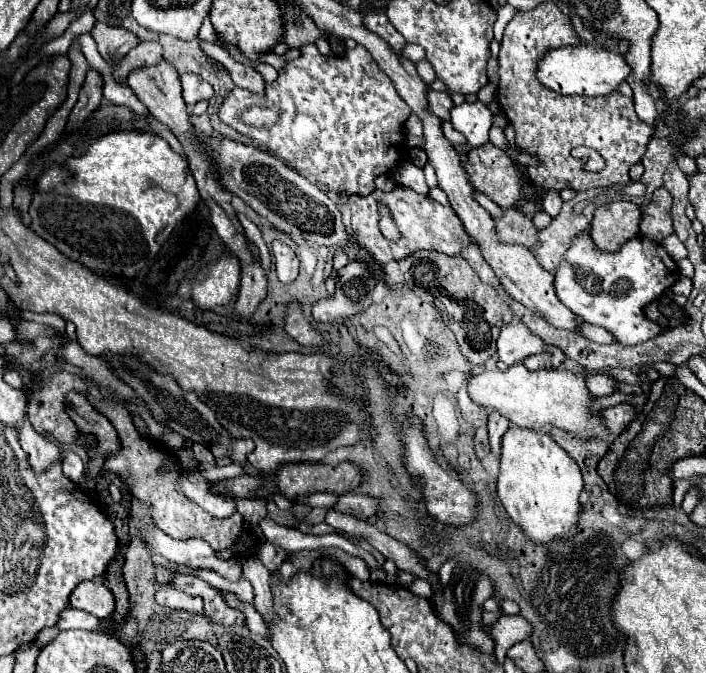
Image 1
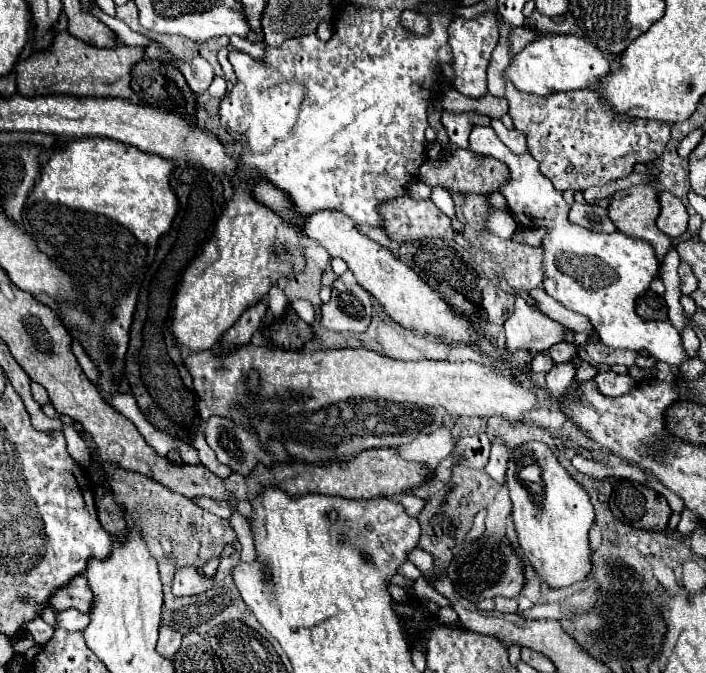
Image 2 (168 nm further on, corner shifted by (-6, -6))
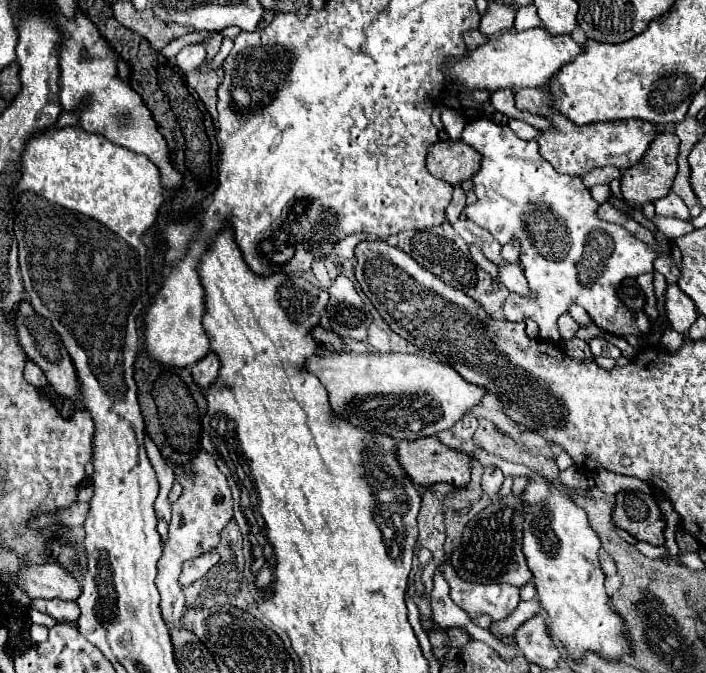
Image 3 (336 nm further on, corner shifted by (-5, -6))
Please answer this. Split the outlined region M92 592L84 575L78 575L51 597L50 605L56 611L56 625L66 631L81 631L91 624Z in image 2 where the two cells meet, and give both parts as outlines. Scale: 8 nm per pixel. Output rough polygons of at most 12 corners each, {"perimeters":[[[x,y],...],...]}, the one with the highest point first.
{"perimeters":[[[78,575],[54,593],[56,612],[75,608],[90,614],[94,596],[87,578]],[[75,608],[56,612],[56,625],[81,631],[91,624],[90,614]]]}

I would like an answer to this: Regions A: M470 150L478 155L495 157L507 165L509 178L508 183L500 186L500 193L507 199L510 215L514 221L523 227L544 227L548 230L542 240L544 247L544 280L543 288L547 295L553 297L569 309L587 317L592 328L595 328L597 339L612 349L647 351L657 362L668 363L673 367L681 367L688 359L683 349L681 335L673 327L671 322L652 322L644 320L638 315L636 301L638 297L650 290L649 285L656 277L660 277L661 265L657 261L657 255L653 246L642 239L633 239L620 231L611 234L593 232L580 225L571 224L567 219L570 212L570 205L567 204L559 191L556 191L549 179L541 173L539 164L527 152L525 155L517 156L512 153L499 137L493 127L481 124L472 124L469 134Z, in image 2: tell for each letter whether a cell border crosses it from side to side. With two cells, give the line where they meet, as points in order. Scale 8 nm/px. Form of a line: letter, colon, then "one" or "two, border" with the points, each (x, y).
A: one

